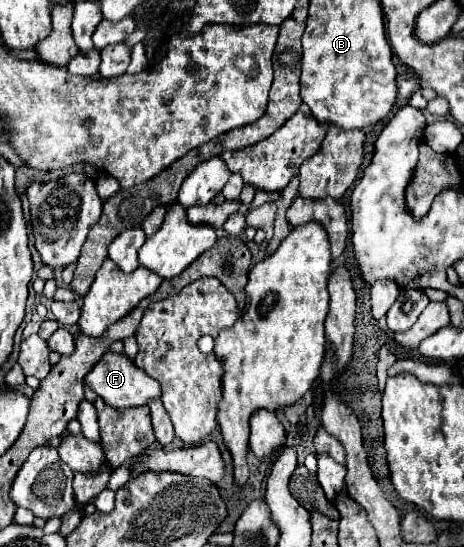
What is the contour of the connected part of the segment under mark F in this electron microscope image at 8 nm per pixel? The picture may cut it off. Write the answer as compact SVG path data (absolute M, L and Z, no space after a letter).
M107 351L99 359L99 363L87 373L85 383L113 409L141 407L141 405L147 405L147 401L151 401L151 399L161 399L161 385L155 379L151 379L141 369L137 369L133 365L133 361L127 359L125 355L111 353L111 351Z

